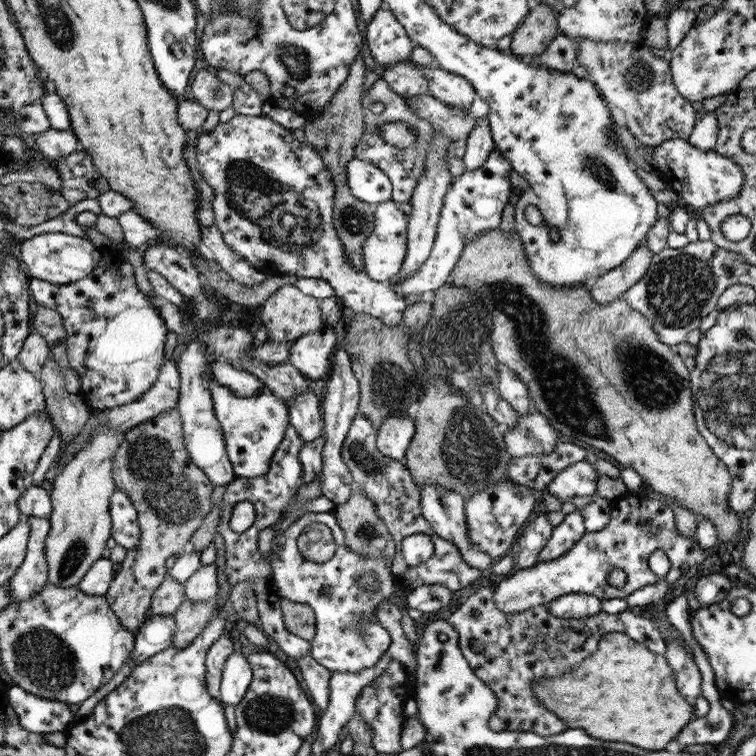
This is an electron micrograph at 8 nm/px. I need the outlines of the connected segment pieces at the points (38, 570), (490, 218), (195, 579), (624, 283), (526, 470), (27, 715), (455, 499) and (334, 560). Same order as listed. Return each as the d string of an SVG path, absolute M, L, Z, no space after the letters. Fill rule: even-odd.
M30 517L31 535L27 556L18 572L8 582L11 602L27 601L38 596L48 583L47 538L51 535L49 518Z
M498 150L490 153L489 159L476 170L465 171L458 179L454 179L449 191L444 197L444 206L437 224L435 245L432 247L428 260L414 273L406 278L392 278L388 281L394 293L403 298L408 295L430 295L437 288L448 282L447 278L457 266L465 246L479 234L499 228L502 210L509 202L512 190L508 174L513 171L510 161L507 161Z
M218 564L200 565L200 568L183 583L186 590L186 600L206 602L214 600L218 592Z
M639 246L620 266L597 278L589 288L591 297L598 304L608 304L623 296L646 274L653 255L647 246Z
M564 439L547 455L514 457L506 469L507 480L544 491L558 474L586 457L587 451L580 443Z
M15 685L8 689L8 700L28 732L43 736L66 731L77 720L66 702L46 700Z
M422 485L421 492L421 513L423 517L430 523L432 530L440 538L447 539L452 542L458 551L460 551L465 562L474 568L480 570L489 570L491 566L491 556L476 550L468 538L467 518L465 516L465 500L457 491L450 490L440 485Z
M306 512L304 516L301 516L299 520L293 522L283 533L284 539L282 541L283 547L277 552L272 551L272 542L276 537L276 532L272 528L268 527L260 531L258 535L258 552L262 556L271 554L268 562L272 569L272 580L273 585L276 587L277 594L280 598L287 598L289 601L294 601L300 604L308 605L315 614L316 619L316 630L315 637L311 642L312 658L319 662L324 668L328 668L334 672L357 672L358 670L364 670L365 668L372 668L379 660L382 655L388 650L391 645L390 633L380 624L375 621L367 621L373 619L375 610L383 600L386 598L392 598L397 588L397 581L391 573L391 566L393 561L390 559L369 559L362 558L356 552L352 552L346 546L344 531L340 528L337 523L336 517L332 512L324 513L312 513ZM312 522L321 522L330 528L331 534L334 536L334 542L336 542L336 553L332 555L330 560L326 562L314 562L308 560L302 556L298 549L298 536L301 532ZM366 573L374 573L377 576L380 588L369 592L369 590L363 590L359 584L357 584L357 578L365 575ZM358 622L363 622L362 634L359 633Z

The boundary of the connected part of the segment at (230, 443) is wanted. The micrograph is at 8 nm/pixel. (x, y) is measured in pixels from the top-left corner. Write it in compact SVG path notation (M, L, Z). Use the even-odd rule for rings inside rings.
M211 379L209 386L212 393L212 402L214 402L214 416L221 426L223 436L225 437L226 451L233 471L236 477L241 478L259 478L270 470L270 460L276 453L278 446L284 439L286 428L289 426L288 409L284 401L278 398L270 388L265 386L259 394L240 398L239 395L232 392L228 387L220 386L216 380Z

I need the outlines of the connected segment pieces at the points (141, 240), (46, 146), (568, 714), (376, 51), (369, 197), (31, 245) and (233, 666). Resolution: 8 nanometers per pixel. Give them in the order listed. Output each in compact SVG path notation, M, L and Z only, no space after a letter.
M136 211L122 212L117 217L124 239L132 247L141 249L159 236L159 230Z
M51 127L46 133L40 134L36 141L43 156L49 160L64 158L80 148L79 138L67 129L58 130Z
M606 633L598 641L597 649L587 656L572 672L566 671L560 678L540 677L534 686L535 698L550 712L554 712L560 720L566 722L568 728L582 728L588 736L600 740L623 742L641 749L659 751L666 748L670 740L684 730L685 726L695 718L693 705L678 691L675 672L672 672L664 654L655 654L647 646L636 642L626 633Z
M386 6L379 8L374 15L374 18L367 23L366 42L374 61L383 65L385 68L390 65L396 65L404 59L408 59L412 55L412 49L415 47L415 42L408 36L405 28L397 21L394 13Z
M354 157L347 164L347 181L352 194L370 206L391 200L393 184L377 166Z
M61 232L37 234L23 239L19 249L20 260L33 279L40 278L57 285L67 285L86 278L102 260L102 251L90 239Z
M237 647L226 659L217 697L222 704L236 706L248 691L252 683L252 667L248 659Z

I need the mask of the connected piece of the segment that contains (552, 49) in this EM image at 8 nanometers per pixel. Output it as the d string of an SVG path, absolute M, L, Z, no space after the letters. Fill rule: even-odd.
M558 35L552 39L544 54L529 59L530 62L556 71L572 71L578 59L578 45L574 39L566 35Z

